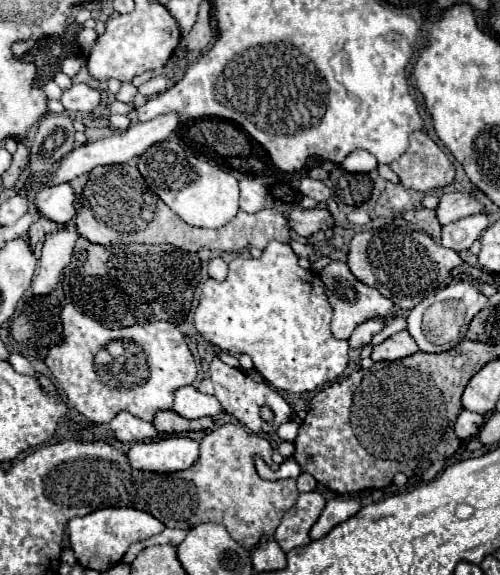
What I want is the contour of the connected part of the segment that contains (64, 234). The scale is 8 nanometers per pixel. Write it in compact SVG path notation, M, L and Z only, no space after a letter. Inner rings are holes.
M60 229L46 237L40 255L40 269L38 275L32 279L34 295L50 295L56 289L64 267L72 259L76 239L76 229Z

